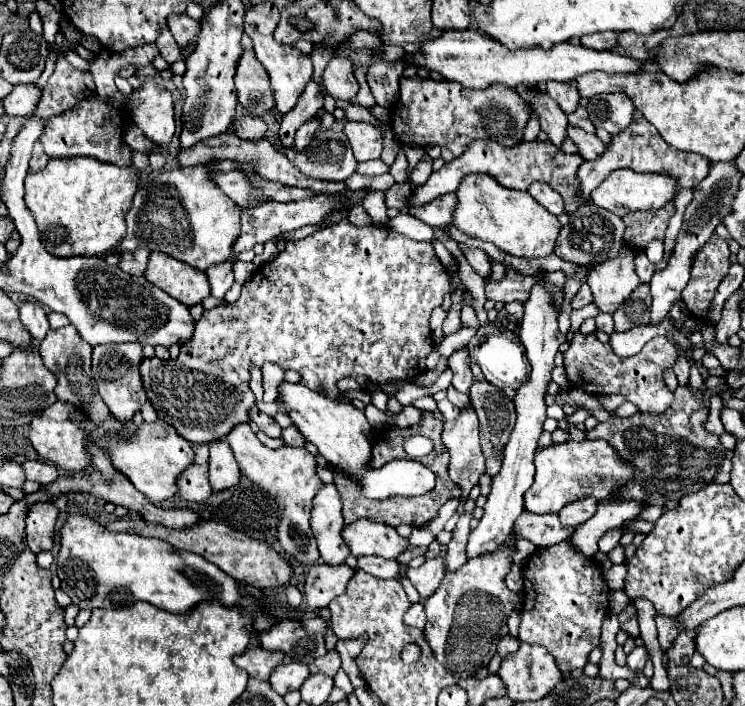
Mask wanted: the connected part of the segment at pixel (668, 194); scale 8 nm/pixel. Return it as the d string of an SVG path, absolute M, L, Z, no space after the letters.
M617 169L613 171L593 193L591 201L619 217L631 213L631 211L645 211L645 209L659 209L667 201L671 201L677 193L677 181L675 177L663 175L663 173L637 173L631 169Z

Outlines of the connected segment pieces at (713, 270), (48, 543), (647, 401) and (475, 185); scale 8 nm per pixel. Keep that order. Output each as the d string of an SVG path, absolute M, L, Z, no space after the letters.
M719 235L711 239L695 253L691 263L691 279L683 289L683 303L693 317L705 319L713 303L715 289L729 271L729 245Z
M37 501L27 507L25 541L33 553L53 549L53 533L57 521L57 507L49 501Z
M577 331L573 335L571 347L565 351L565 371L573 387L585 389L589 393L593 391L593 395L601 395L607 389L607 393L623 395L627 401L635 403L641 411L663 413L673 401L673 393L663 383L663 369L673 367L677 355L679 351L663 335L657 335L637 355L621 359L615 357L609 343L603 345L597 341L595 335L583 335Z
M473 173L465 177L459 185L457 193L457 209L453 217L453 225L467 233L469 237L477 237L481 241L489 241L497 245L501 251L507 251L517 257L535 259L547 257L553 253L555 239L559 235L559 221L555 215L547 213L527 191L503 189L497 181L483 173Z

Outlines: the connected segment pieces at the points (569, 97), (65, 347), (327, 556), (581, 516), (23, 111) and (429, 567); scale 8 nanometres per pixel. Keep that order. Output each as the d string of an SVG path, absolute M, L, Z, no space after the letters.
M549 81L547 83L547 95L557 101L557 105L569 115L579 107L579 91L575 89L575 81L559 83L559 81Z
M67 325L63 329L55 329L55 331L51 329L47 333L47 337L41 341L39 353L41 353L47 369L57 373L57 377L59 377L57 387L55 387L57 399L79 405L95 423L109 417L109 409L107 409L107 405L103 405L103 399L99 397L99 393L95 389L95 381L91 377L91 345L79 337L75 327Z
M333 483L323 485L313 499L311 529L321 553L321 559L329 565L341 565L349 555L347 543L341 537L345 527L341 517L341 497Z
M583 497L583 499L577 499L573 503L567 503L559 511L559 517L561 517L561 523L565 527L577 527L583 521L591 519L595 515L595 509L597 509L597 501L593 497Z
M37 83L15 85L13 91L3 99L3 107L9 117L31 115L41 99L41 87Z
M443 545L443 547L441 547L441 557L437 557L437 559L427 559L427 563L421 565L419 569L409 569L409 571L407 571L407 577L409 577L409 581L413 583L413 587L419 591L421 601L429 599L429 597L437 591L441 579L445 577L445 567L443 567L443 557L445 557L445 553L447 553L447 547Z

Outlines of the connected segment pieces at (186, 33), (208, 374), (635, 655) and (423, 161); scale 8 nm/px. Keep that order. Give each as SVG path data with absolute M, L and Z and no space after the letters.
M175 13L169 15L167 27L171 29L171 33L179 45L187 45L189 41L195 41L199 37L199 31L201 31L199 21L187 17L185 13L183 15L175 15Z
M341 221L333 227L323 229L323 231L315 231L313 235L309 235L305 239L287 241L287 247L277 255L277 259L263 265L253 275L253 279L243 285L243 291L241 291L241 295L235 303L221 303L221 305L217 305L217 307L203 313L203 317L195 325L195 333L193 333L191 341L181 349L177 359L169 359L169 361L161 361L157 357L143 359L143 365L141 365L143 387L147 391L147 399L153 403L159 417L163 421L167 421L169 425L173 425L183 439L187 439L191 443L211 443L215 439L227 437L227 433L231 431L231 425L239 425L239 423L249 421L247 409L251 405L255 405L255 395L249 389L249 379L251 379L249 365L251 365L251 361L259 367L265 361L271 361L271 363L281 365L283 369L295 369L295 371L301 373L301 383L305 383L309 389L317 389L319 393L329 395L333 399L337 399L337 395L339 395L339 389L337 389L335 383L343 377L367 377L375 385L389 383L389 381L411 381L413 377L419 377L421 373L427 371L425 359L433 351L433 337L431 337L431 329L429 329L429 317L431 317L431 311L437 305L443 303L445 293L449 293L449 277L445 273L443 263L435 255L431 243L413 241L413 239L409 239L401 233L395 233L391 229L385 229L385 227L375 227L375 225L355 227L347 221Z
M645 645L635 647L635 649L627 655L627 667L633 669L633 671L643 671L643 667L645 667L645 663L647 663L647 657L649 657L649 653L647 653Z
M427 153L419 159L419 163L411 171L411 183L413 185L423 185L429 179L429 175L431 175L431 163L433 163L433 159Z

